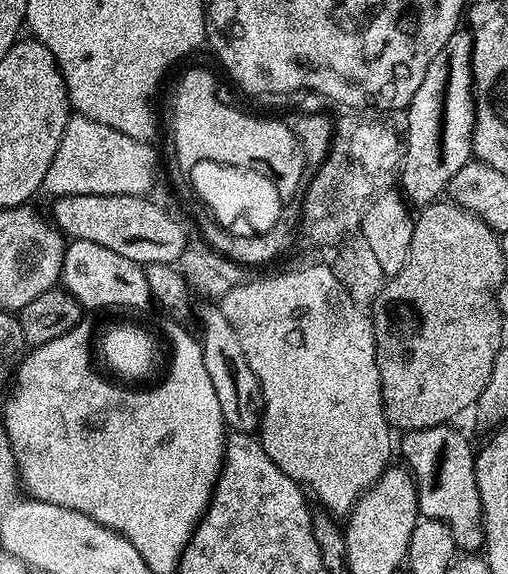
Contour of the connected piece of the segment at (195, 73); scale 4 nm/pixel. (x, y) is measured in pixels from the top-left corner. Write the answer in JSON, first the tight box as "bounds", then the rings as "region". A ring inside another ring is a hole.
{"bounds":[172,67,306,201],"region":[[[192,67],[180,79],[176,96],[172,99],[172,141],[181,167],[196,163],[196,159],[224,159],[224,163],[255,167],[271,177],[284,201],[301,190],[306,175],[300,141],[293,135],[287,122],[259,119],[256,115],[243,115],[216,96],[216,79],[204,67]]]}

